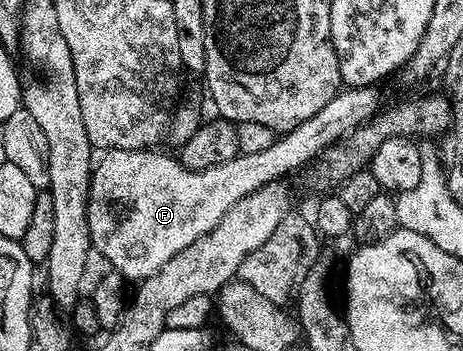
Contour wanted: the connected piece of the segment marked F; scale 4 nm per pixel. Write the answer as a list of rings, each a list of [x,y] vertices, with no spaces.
[[[375,86],[371,87],[349,87],[337,91],[334,97],[330,97],[330,101],[326,101],[326,105],[322,105],[322,109],[318,109],[318,113],[314,113],[314,117],[310,117],[306,121],[302,121],[294,129],[283,132],[274,141],[274,145],[269,145],[267,149],[261,149],[259,153],[246,153],[245,155],[235,155],[230,161],[222,161],[222,165],[210,165],[210,169],[186,169],[181,165],[179,158],[163,155],[160,149],[145,149],[143,151],[131,151],[130,149],[108,149],[103,152],[104,155],[95,160],[92,175],[88,178],[88,237],[93,248],[100,250],[100,255],[109,263],[111,270],[115,274],[123,277],[125,280],[143,281],[149,279],[158,269],[162,269],[162,265],[166,265],[166,261],[170,261],[170,257],[174,257],[174,253],[178,253],[182,249],[186,249],[186,245],[190,245],[194,241],[198,241],[198,237],[202,237],[206,233],[210,233],[210,229],[214,229],[214,225],[218,225],[218,221],[222,221],[222,217],[234,205],[238,205],[238,201],[242,201],[242,197],[246,197],[250,193],[254,193],[258,189],[262,189],[262,185],[274,183],[283,180],[284,175],[288,175],[291,171],[296,170],[307,159],[315,157],[319,151],[324,152],[331,148],[332,144],[343,140],[357,125],[365,122],[377,110],[376,102],[379,101],[380,95],[376,92]]]

